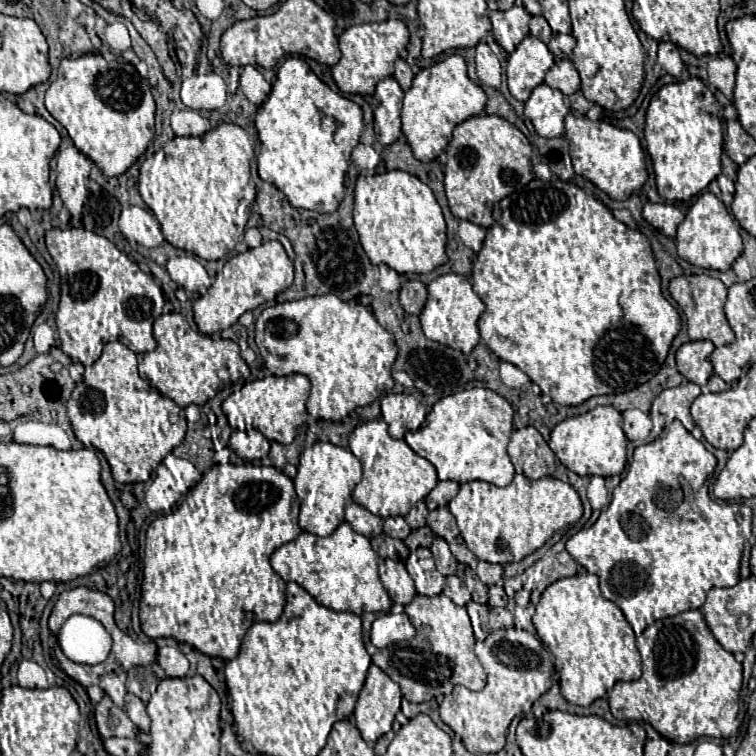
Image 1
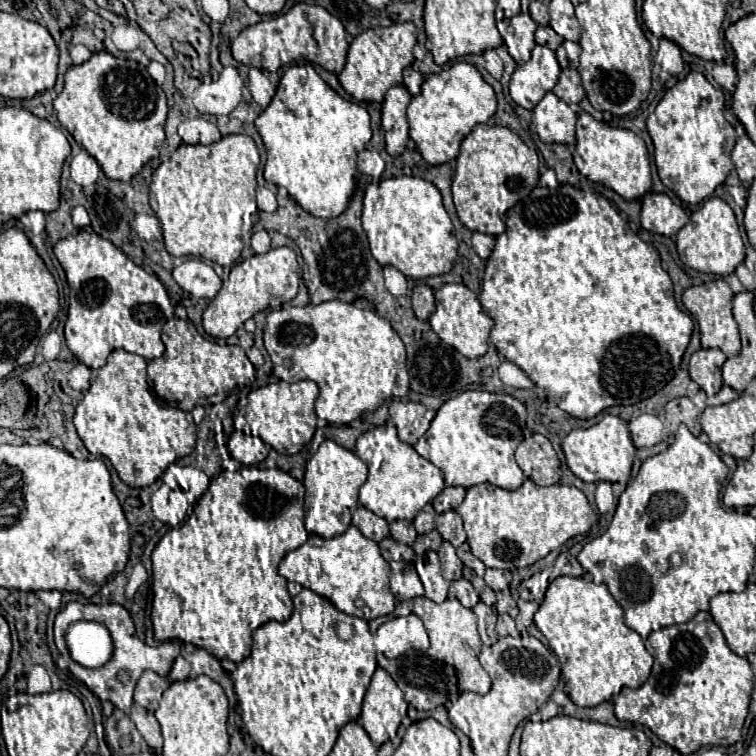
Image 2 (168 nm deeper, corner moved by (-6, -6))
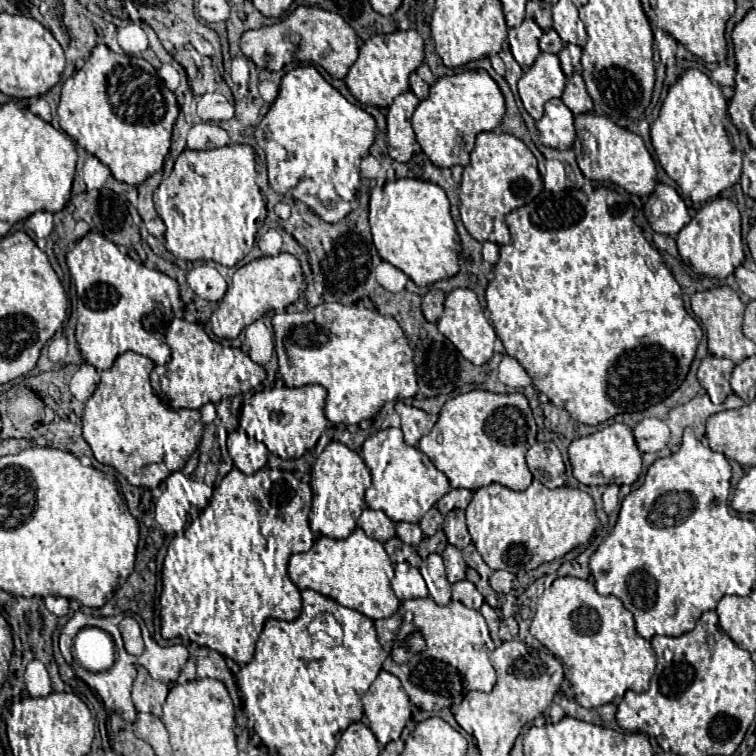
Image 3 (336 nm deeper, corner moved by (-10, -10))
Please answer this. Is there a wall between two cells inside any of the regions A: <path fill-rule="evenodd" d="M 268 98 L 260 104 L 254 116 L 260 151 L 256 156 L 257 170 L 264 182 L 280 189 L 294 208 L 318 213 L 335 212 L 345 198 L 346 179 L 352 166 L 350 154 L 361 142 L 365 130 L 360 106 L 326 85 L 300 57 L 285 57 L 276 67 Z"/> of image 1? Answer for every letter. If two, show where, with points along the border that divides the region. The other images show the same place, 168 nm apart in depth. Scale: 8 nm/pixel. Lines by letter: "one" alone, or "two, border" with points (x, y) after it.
A: one

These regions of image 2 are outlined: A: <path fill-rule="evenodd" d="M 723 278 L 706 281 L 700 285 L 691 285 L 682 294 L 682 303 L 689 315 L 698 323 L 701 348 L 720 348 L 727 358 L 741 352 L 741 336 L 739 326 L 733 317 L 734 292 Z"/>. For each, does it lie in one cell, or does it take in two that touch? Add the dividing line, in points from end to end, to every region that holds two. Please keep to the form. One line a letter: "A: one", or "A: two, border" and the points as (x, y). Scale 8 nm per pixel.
A: one

